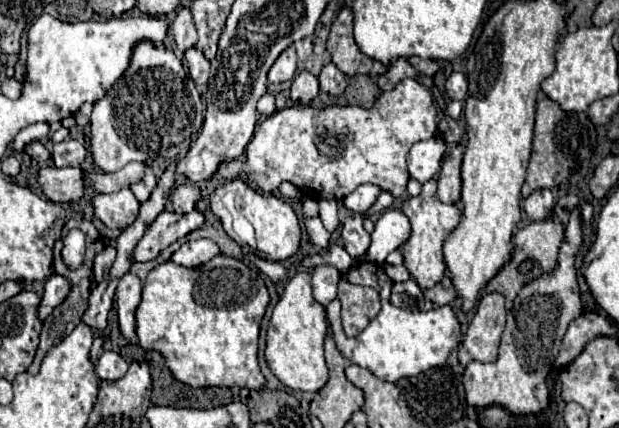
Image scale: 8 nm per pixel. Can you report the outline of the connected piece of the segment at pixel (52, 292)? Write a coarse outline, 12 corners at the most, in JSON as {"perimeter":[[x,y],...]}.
{"perimeter":[[51,275],[39,305],[45,319],[71,291],[69,279]]}

